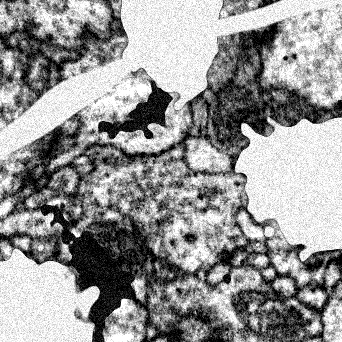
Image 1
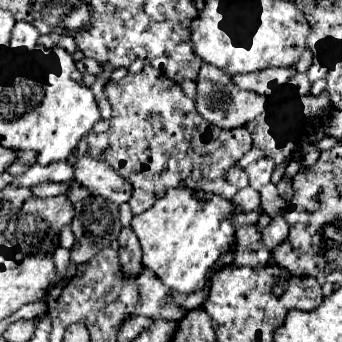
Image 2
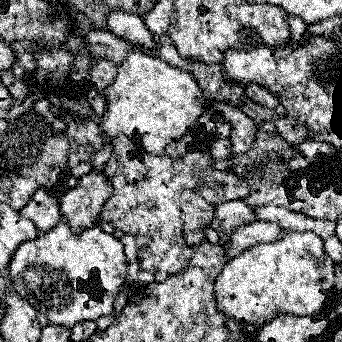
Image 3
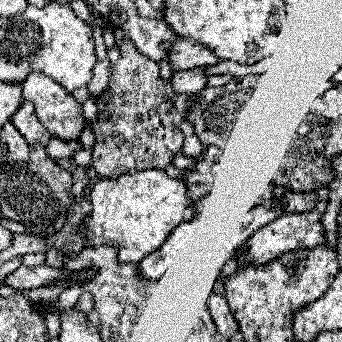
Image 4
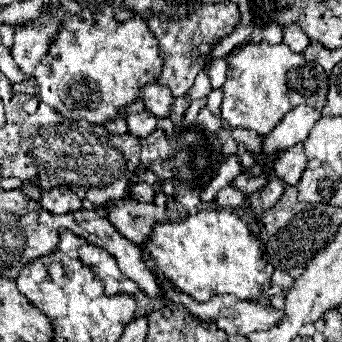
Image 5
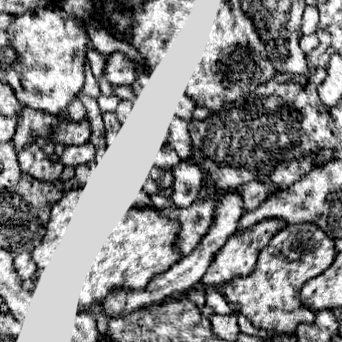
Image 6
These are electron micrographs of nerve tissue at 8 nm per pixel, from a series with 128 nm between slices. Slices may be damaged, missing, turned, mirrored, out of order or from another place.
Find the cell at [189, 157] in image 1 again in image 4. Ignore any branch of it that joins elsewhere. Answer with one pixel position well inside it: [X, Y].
[62, 115]

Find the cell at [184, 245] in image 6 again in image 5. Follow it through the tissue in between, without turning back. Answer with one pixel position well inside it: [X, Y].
[133, 220]

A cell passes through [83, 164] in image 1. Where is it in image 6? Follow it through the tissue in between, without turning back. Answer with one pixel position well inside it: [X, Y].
[189, 180]

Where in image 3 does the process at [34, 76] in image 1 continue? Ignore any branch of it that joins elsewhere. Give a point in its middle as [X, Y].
[261, 94]

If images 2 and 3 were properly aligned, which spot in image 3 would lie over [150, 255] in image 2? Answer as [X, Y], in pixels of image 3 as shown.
[129, 95]

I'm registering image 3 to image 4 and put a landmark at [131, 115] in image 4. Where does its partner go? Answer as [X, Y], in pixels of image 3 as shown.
[147, 198]

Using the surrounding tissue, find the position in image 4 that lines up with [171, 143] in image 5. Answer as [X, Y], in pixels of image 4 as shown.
[154, 101]

